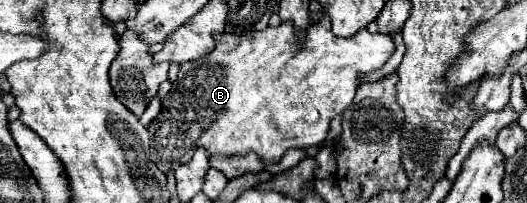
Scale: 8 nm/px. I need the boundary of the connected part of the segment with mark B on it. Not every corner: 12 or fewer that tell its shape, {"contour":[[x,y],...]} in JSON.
{"contour":[[329,18],[229,34],[147,126],[167,172],[197,148],[323,144],[391,36]]}

